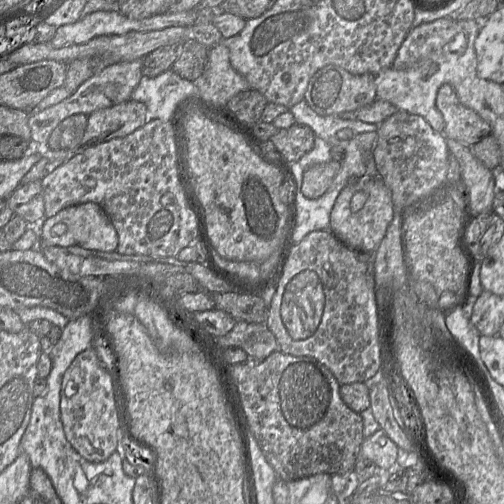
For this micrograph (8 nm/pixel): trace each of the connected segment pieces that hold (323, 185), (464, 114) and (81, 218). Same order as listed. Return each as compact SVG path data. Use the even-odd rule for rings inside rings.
M330 160L309 167L303 174L301 192L308 199L321 197L330 187L340 169L340 163Z
M449 84L440 86L435 104L443 116L445 127L441 133L445 138L472 146L491 134L490 125L475 111L465 107Z
M87 202L66 207L56 215L45 218L38 225L39 243L37 248L42 250L48 246L80 246L85 249L103 252L116 251L118 234L105 211L96 203Z

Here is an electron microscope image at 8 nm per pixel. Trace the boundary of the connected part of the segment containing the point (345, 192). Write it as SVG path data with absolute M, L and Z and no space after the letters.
M367 171L366 175L361 176L360 178L354 178L353 180L350 180L348 184L342 189L342 191L339 193L334 206L330 213L330 231L345 245L348 247L358 251L359 253L370 253L373 254L376 249L378 248L379 244L381 243L383 237L385 236L385 233L387 231L387 228L389 224L391 223L394 216L394 205L391 198L391 193L386 186L385 182L378 176L368 176Z

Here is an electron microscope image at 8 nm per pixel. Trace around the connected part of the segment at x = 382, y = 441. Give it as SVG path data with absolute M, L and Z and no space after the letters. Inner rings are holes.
M381 428L365 438L360 446L360 458L373 461L381 471L391 471L396 466L399 447Z

